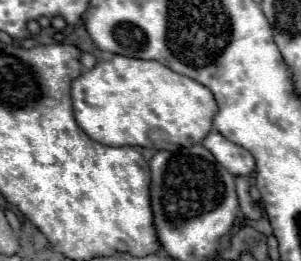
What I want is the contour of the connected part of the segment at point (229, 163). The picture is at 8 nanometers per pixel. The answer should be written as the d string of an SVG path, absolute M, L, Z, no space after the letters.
M210 132L202 144L234 176L250 176L256 168L256 162L250 156L250 152L246 152L242 146L226 140L220 132Z

